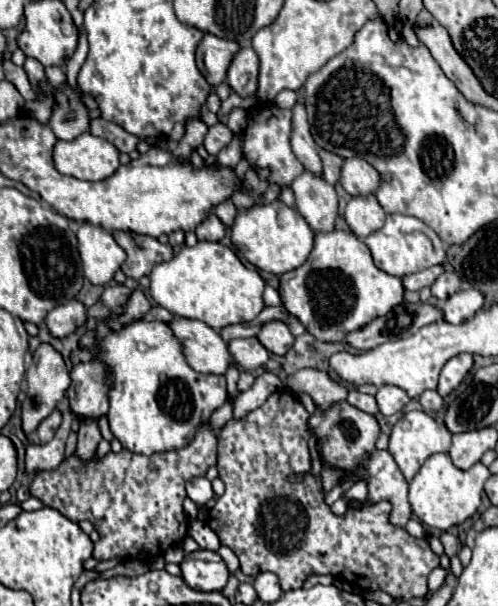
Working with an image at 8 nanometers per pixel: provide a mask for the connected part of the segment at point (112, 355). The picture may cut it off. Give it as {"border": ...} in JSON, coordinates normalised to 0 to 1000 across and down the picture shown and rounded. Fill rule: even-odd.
{"border":[[[267,530],[239,546],[223,546],[211,556],[195,556],[191,543],[171,546],[159,569],[179,579],[195,579],[195,596],[215,602],[227,632],[219,642],[219,705],[231,724],[263,748],[307,751],[319,744],[347,744],[376,738],[408,698],[420,695],[424,682],[456,665],[456,639],[448,619],[408,619],[380,606],[363,563],[347,553],[335,533],[323,530]]]}

